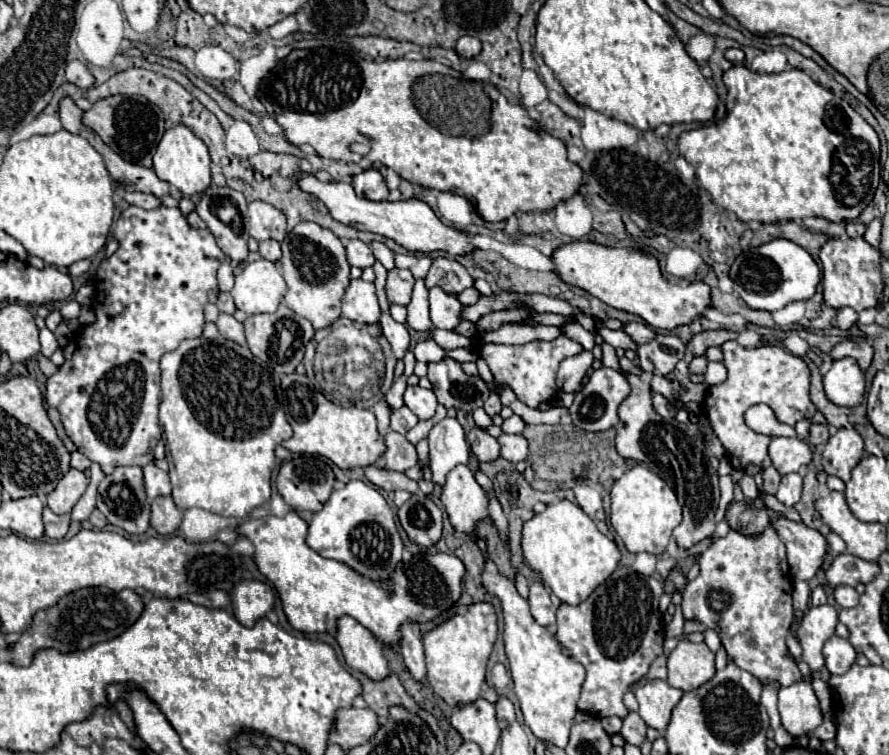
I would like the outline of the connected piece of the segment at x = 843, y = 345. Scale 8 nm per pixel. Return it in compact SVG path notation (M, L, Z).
M843 340L839 342L833 350L831 350L831 358L839 360L839 358L855 358L861 370L867 370L871 360L873 360L873 348L867 340Z

